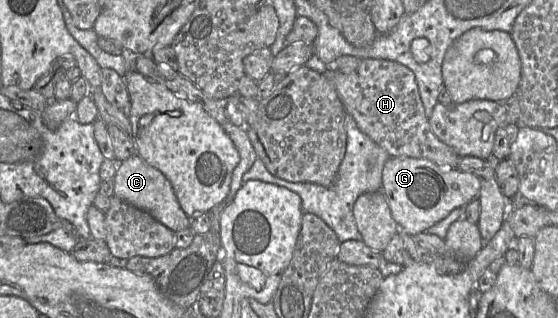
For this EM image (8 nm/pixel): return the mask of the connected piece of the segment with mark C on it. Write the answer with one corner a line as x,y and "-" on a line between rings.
138,154
119,162
113,181
113,195
120,200
148,212
173,232
189,227
189,218
180,207
168,179
161,171
149,165

